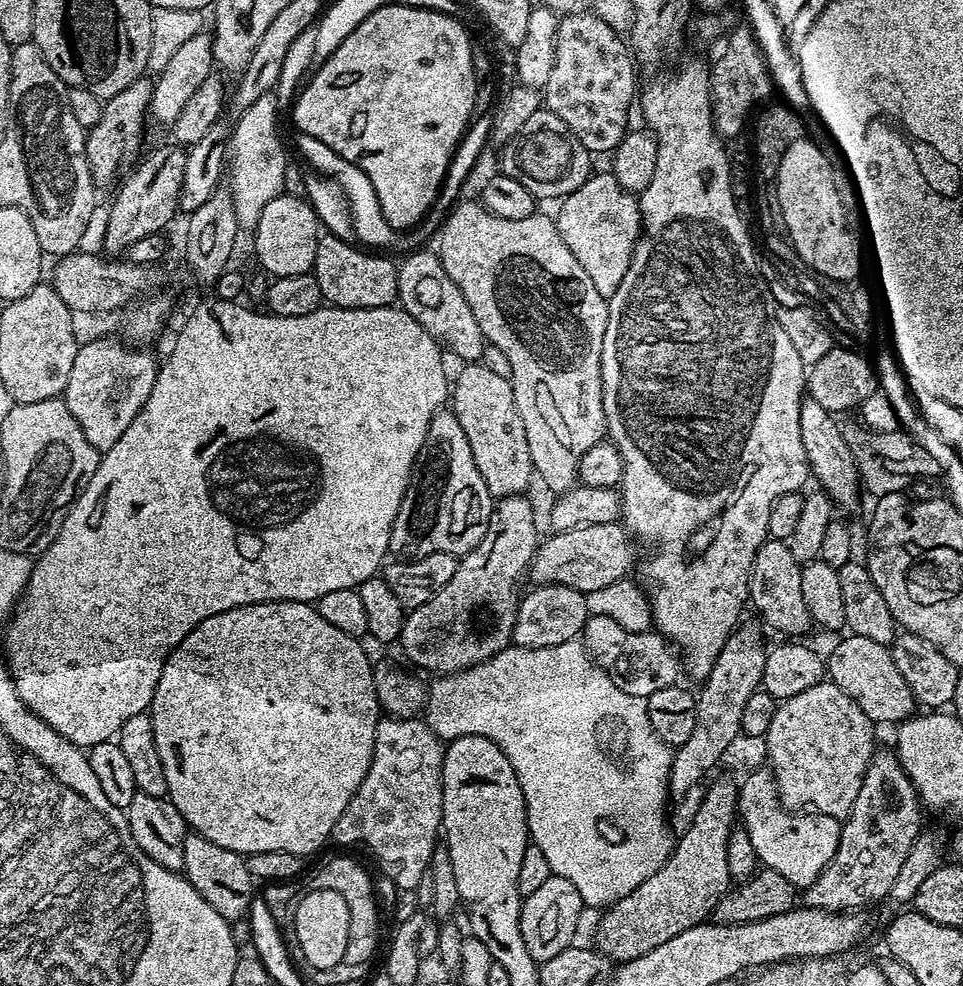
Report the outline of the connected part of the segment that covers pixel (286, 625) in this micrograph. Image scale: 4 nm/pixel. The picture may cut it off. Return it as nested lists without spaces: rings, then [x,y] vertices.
[[[271,600],[231,608],[214,614],[214,618],[206,618],[206,622],[194,626],[194,630],[190,630],[190,634],[182,638],[180,645],[169,654],[162,670],[162,678],[158,678],[150,715],[154,746],[166,774],[167,799],[172,801],[178,814],[182,814],[185,825],[195,835],[245,857],[278,850],[301,858],[307,858],[311,852],[318,851],[323,846],[324,839],[333,835],[338,818],[346,810],[370,770],[376,727],[382,718],[382,709],[372,681],[373,661],[368,660],[360,644],[363,643],[357,637],[342,634],[342,630],[330,626],[330,622],[326,622],[326,618],[322,618],[322,614],[318,614],[311,603],[302,600]]]

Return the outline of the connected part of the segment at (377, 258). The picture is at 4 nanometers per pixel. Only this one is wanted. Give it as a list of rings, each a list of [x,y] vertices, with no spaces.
[[[331,234],[321,235],[316,247],[314,274],[318,278],[318,286],[322,286],[325,301],[334,308],[386,308],[395,305],[398,300],[398,264],[395,259],[387,260],[384,256],[387,255],[373,254],[355,243],[340,240]]]

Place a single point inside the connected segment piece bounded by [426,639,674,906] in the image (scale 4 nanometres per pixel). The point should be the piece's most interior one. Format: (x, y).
(594, 776)

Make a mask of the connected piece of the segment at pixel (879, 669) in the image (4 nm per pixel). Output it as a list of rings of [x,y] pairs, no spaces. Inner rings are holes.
[[[845,635],[845,640],[840,640],[832,648],[832,653],[826,656],[826,676],[834,686],[838,686],[842,693],[849,696],[862,712],[869,716],[873,724],[895,725],[897,722],[903,722],[917,711],[918,705],[912,698],[912,692],[906,686],[906,682],[896,669],[896,662],[891,651],[885,645],[871,641],[870,638]]]

